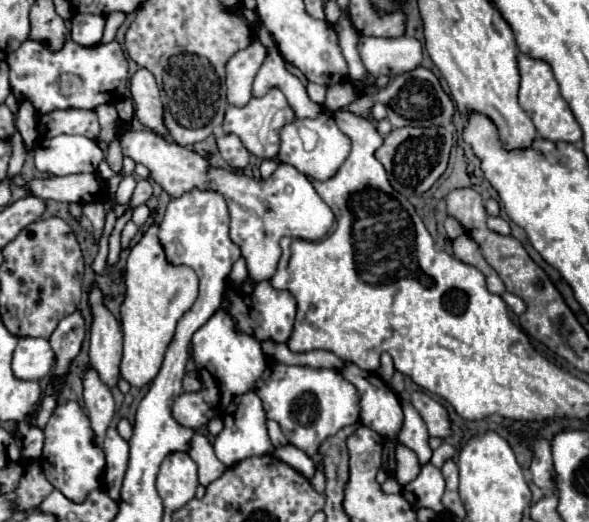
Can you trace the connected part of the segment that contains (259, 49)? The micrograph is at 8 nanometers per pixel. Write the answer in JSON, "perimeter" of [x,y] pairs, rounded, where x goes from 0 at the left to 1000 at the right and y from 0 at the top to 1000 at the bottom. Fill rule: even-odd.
{"perimeter":[[[431,77],[421,92],[401,100],[384,123],[384,165],[387,165],[387,199],[418,203],[428,188],[428,157],[452,111],[448,88]]]}

